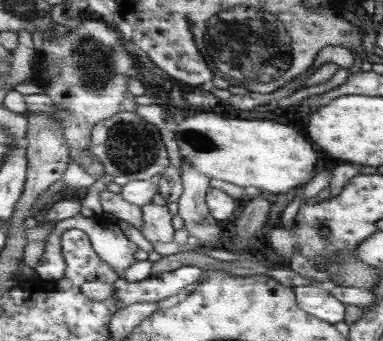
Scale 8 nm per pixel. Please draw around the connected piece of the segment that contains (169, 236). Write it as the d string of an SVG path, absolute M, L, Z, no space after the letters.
M150 202L143 207L144 217L144 235L152 241L161 241L170 243L176 237L174 229L174 215L172 209L166 205L158 205Z

